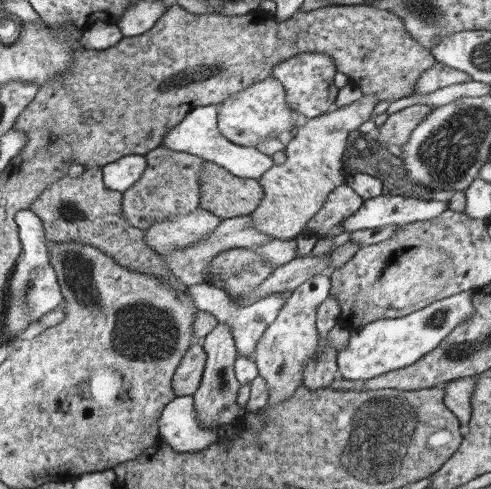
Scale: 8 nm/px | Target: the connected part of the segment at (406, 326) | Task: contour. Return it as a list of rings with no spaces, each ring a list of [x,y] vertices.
[[[461,291],[447,298],[433,301],[415,312],[397,318],[380,318],[356,329],[348,329],[349,338],[344,349],[336,354],[338,377],[358,383],[386,372],[397,370],[419,360],[456,328],[470,319],[473,307],[470,301],[472,291]]]

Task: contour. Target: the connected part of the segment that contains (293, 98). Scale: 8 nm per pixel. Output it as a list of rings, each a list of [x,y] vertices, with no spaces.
[[[296,54],[291,58],[286,58],[285,62],[273,66],[273,77],[285,89],[288,107],[305,119],[312,119],[329,111],[334,105],[337,93],[333,84],[335,68],[334,60],[328,54]]]

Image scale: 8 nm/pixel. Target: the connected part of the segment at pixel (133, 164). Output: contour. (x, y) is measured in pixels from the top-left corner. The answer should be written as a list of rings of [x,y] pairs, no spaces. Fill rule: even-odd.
[[[132,154],[118,158],[115,162],[108,162],[100,169],[102,183],[109,190],[128,190],[141,176],[143,169],[147,168],[144,155]]]

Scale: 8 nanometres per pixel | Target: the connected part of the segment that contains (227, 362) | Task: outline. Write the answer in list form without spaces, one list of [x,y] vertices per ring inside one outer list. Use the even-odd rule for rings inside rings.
[[[216,324],[211,332],[203,337],[202,349],[206,354],[204,369],[197,390],[193,397],[193,408],[196,410],[197,426],[201,430],[211,430],[236,421],[246,410],[240,409],[236,403],[236,394],[240,384],[234,377],[234,360],[237,354],[234,340],[226,324]]]

